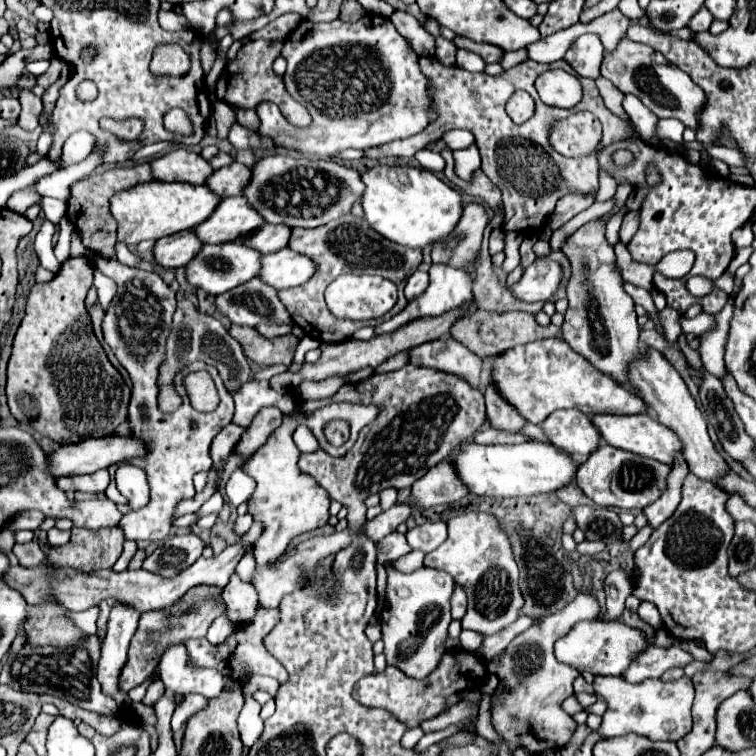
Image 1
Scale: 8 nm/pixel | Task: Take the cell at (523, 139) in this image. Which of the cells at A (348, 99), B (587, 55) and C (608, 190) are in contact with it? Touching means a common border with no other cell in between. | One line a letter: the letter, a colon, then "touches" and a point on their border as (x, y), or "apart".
A: touches (431, 104)
B: touches (567, 62)
C: touches (598, 182)

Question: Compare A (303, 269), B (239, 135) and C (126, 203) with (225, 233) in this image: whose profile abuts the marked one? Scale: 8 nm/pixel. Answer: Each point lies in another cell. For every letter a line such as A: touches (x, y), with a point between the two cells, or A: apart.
A: apart
B: apart
C: touches (208, 216)

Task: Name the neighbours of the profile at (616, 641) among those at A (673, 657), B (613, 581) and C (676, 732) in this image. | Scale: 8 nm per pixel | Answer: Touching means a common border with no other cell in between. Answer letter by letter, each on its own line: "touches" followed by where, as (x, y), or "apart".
A: touches (633, 660)
B: touches (609, 620)
C: touches (607, 675)

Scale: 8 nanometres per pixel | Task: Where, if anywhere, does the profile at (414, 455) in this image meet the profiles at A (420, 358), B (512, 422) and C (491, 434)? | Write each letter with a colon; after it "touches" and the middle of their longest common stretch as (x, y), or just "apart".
A: touches (446, 372)
B: touches (485, 408)
C: touches (477, 431)

